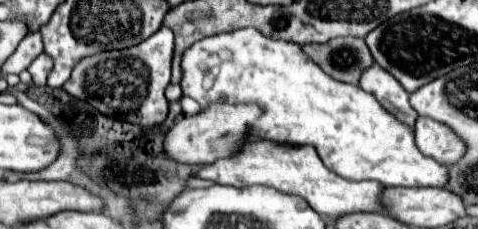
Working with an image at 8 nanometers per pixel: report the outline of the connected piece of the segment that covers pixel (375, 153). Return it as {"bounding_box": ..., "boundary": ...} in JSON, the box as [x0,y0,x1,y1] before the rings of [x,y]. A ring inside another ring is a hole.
{"bounding_box":[180,28,448,188],"boundary":[[[240,28],[240,30],[234,30],[234,32],[216,34],[216,36],[200,40],[200,42],[194,42],[182,54],[182,82],[180,82],[180,86],[182,86],[182,94],[194,98],[200,104],[200,108],[208,108],[210,104],[220,104],[220,102],[226,102],[226,104],[250,104],[250,102],[254,102],[254,104],[258,104],[262,108],[262,114],[260,114],[260,118],[256,122],[250,124],[250,128],[248,128],[250,136],[272,140],[272,142],[280,142],[280,144],[292,144],[292,146],[314,146],[318,156],[320,156],[320,160],[328,168],[332,168],[336,174],[346,178],[346,180],[376,180],[382,186],[438,186],[438,188],[446,186],[446,182],[448,182],[448,166],[436,164],[436,160],[428,160],[426,156],[422,156],[422,152],[414,144],[412,128],[408,128],[406,124],[400,124],[394,116],[388,116],[388,112],[384,112],[384,108],[380,108],[380,104],[376,104],[374,96],[368,96],[368,92],[364,92],[362,88],[358,88],[354,84],[344,84],[344,82],[332,80],[322,68],[318,68],[312,62],[312,58],[302,50],[300,44],[266,38],[256,28]]]}

